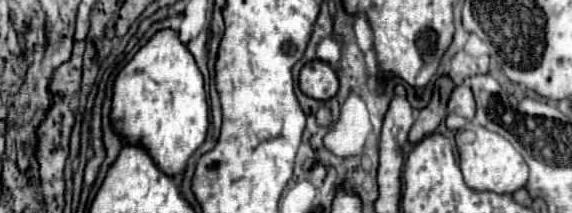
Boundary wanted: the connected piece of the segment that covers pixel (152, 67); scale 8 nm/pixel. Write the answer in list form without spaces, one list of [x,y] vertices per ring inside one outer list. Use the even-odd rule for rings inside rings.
[[[172,29],[158,31],[118,73],[112,91],[110,123],[124,145],[142,145],[158,161],[162,173],[176,177],[184,171],[190,155],[204,143],[208,131],[208,101],[202,73],[188,47]]]

